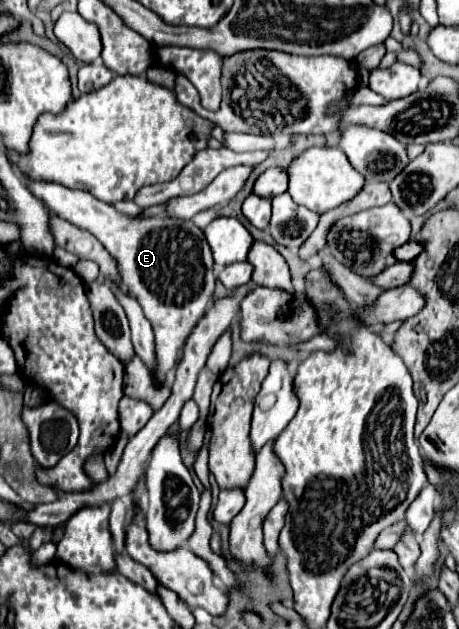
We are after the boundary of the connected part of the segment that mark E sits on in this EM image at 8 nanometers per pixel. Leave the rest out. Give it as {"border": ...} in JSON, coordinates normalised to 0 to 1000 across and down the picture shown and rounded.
{"border":[[[50,288],[124,345],[207,374],[251,412],[268,456],[303,479],[316,504],[333,517],[338,580],[329,599],[338,615],[355,615],[364,593],[394,571],[403,539],[447,501],[451,482],[468,463],[473,440],[464,434],[464,409],[442,367],[420,351],[377,345],[281,345],[190,304],[146,300],[124,291]]]}

